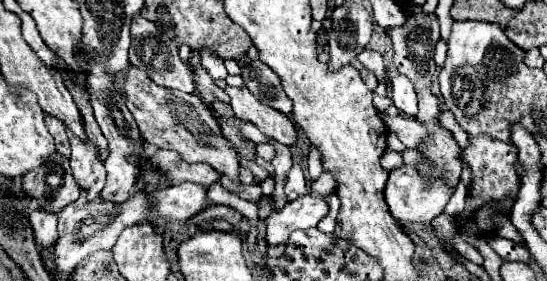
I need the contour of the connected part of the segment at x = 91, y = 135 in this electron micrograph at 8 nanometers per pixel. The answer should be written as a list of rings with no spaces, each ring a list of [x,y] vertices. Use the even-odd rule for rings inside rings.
[[[60,68],[60,70],[62,70],[62,74],[64,74],[66,88],[72,92],[72,96],[74,96],[74,100],[76,100],[76,105],[82,115],[88,139],[98,146],[100,160],[104,161],[108,156],[108,143],[96,122],[93,109],[90,108],[90,104],[86,102],[86,98],[88,98],[88,96],[84,96],[84,94],[82,94],[82,90],[78,90],[74,84],[70,84],[70,80],[68,80],[68,68]]]

